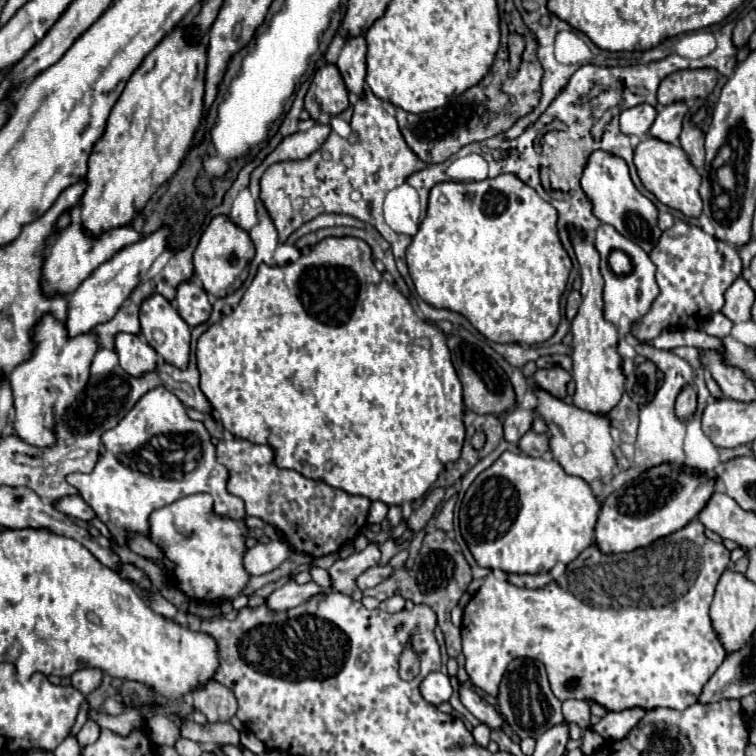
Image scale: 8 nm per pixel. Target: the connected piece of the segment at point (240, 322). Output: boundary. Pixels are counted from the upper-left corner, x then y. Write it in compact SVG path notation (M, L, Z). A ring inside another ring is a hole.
M324 238L310 250L306 250L296 262L284 266L260 266L252 284L246 288L240 304L230 316L212 324L198 340L196 356L200 350L200 388L208 402L212 404L214 418L236 438L250 440L254 444L268 444L276 452L276 466L290 468L306 478L324 480L334 488L342 488L348 494L360 494L370 500L382 500L384 504L414 502L426 494L426 490L436 482L440 470L460 458L464 444L464 402L462 384L450 360L450 350L446 346L444 332L418 318L408 298L394 286L386 286L382 274L376 270L372 260L372 250L360 238Z

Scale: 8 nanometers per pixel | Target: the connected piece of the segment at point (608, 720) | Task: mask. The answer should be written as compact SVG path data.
M632 708L632 710L622 710L622 712L608 712L606 718L602 718L594 730L604 736L606 740L620 736L618 732L622 732L622 738L640 722L640 718L644 716L642 708Z

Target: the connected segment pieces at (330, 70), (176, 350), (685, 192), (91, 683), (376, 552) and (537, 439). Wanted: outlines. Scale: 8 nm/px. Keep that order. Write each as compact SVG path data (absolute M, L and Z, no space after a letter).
M324 66L316 72L306 98L304 110L318 124L328 124L332 116L338 116L348 108L348 90L336 66Z
M160 294L150 296L140 308L140 324L146 342L160 358L186 370L190 358L190 326Z
M648 136L634 148L634 164L638 170L638 176L648 192L652 192L662 204L680 210L684 216L698 218L702 212L702 198L698 194L700 188L700 174L696 168L688 162L688 154L680 146L662 142L658 138Z
M82 668L72 674L72 686L80 690L84 696L96 690L102 682L102 672L98 668Z
M368 544L362 552L356 552L344 560L334 562L334 566L328 570L332 576L332 588L336 592L342 592L354 600L362 600L362 590L356 586L356 576L360 576L366 568L376 566L380 562L380 548L378 544Z
M526 432L520 442L518 442L520 452L528 456L542 456L548 450L548 436L546 434L536 434L536 432Z

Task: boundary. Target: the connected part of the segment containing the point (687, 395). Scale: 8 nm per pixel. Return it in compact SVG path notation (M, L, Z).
M692 384L684 386L676 398L676 414L680 420L690 420L696 412L696 388Z

